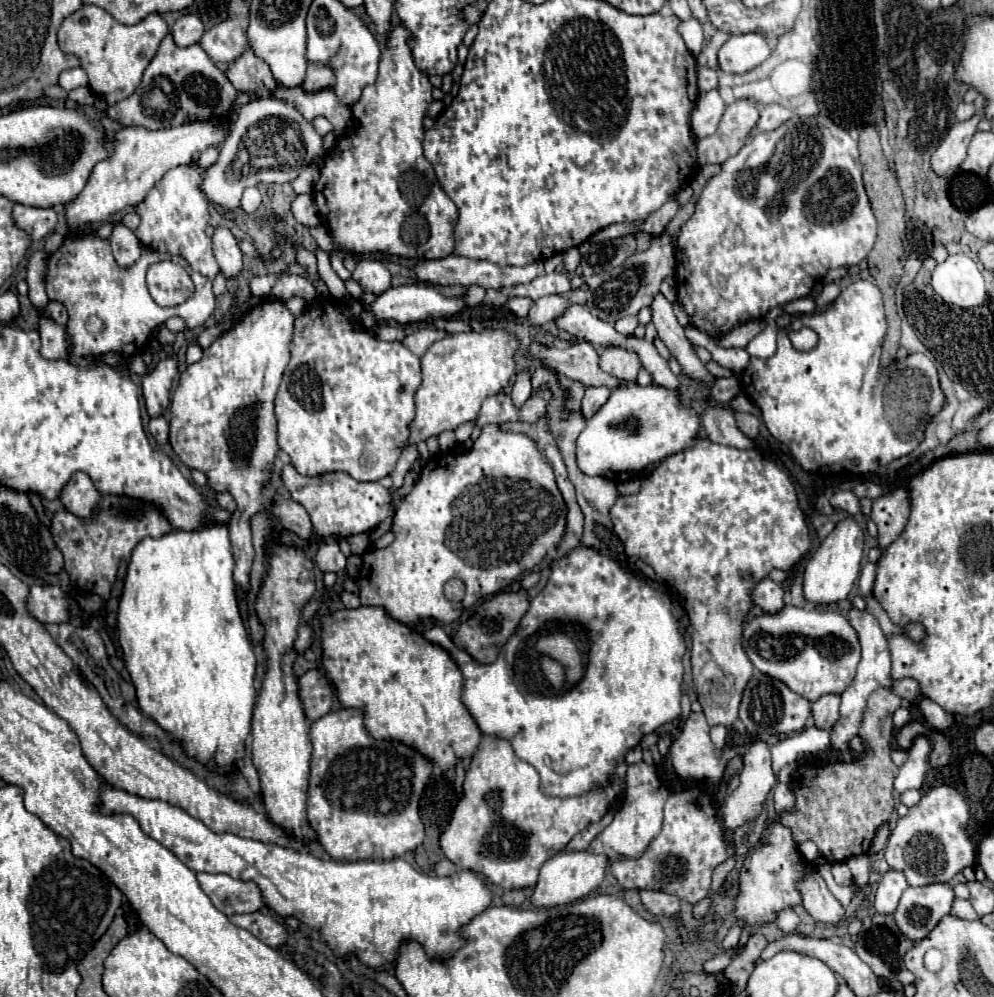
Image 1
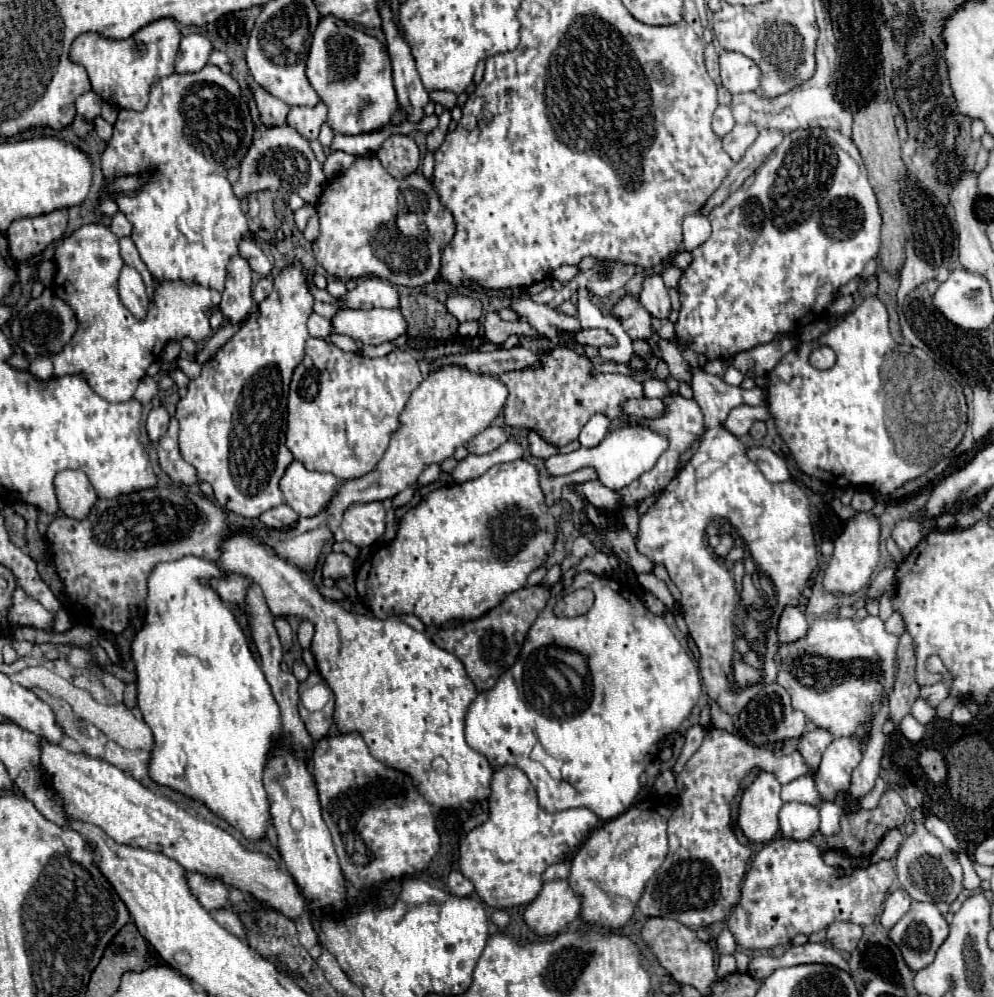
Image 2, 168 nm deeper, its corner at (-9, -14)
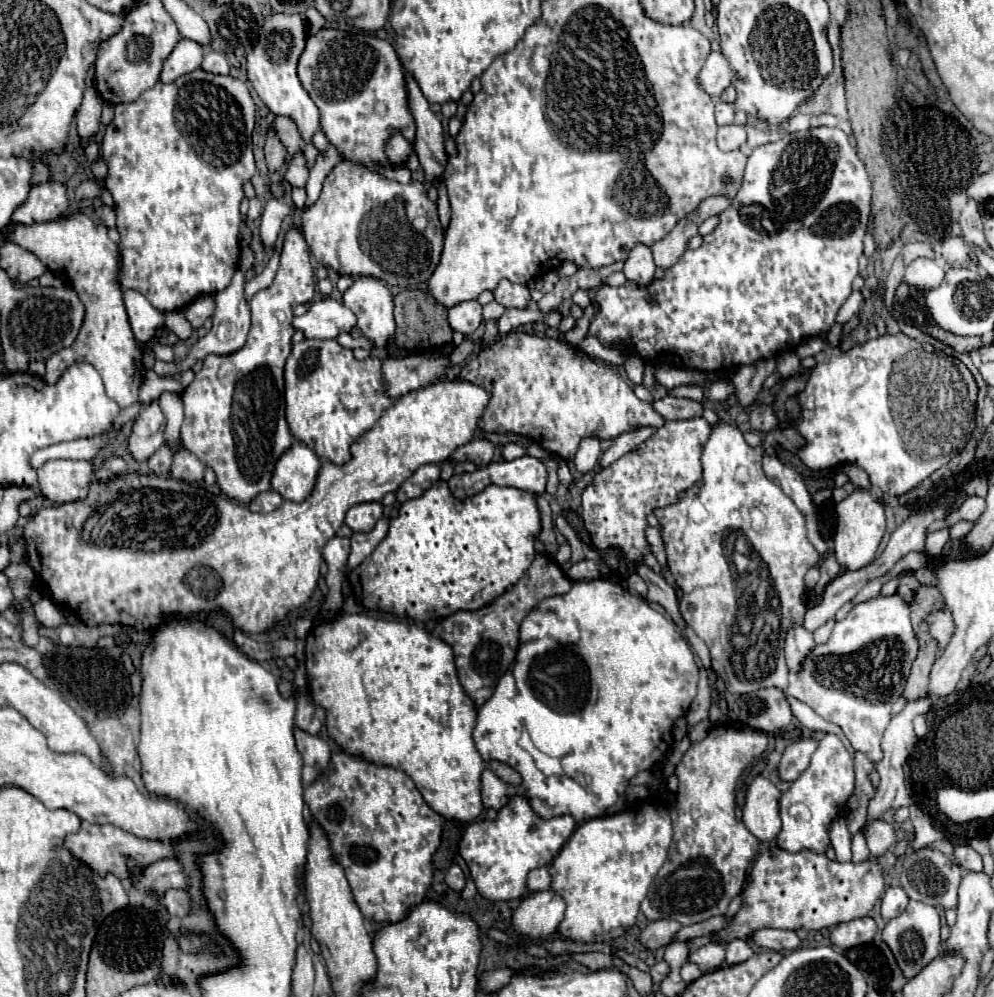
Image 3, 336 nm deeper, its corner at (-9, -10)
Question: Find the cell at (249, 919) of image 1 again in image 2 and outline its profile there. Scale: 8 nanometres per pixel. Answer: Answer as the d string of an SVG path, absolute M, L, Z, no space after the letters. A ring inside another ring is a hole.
M219 909L219 911L211 911L211 915L217 919L217 923L221 923L229 933L237 935L239 939L247 939L247 927L241 921L241 917L237 913L233 913L231 909Z

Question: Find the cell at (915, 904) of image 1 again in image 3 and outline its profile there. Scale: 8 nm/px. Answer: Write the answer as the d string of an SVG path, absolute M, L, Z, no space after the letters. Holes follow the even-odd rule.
M911 901L899 917L891 919L885 925L881 937L889 945L889 949L893 951L893 955L897 959L897 965L901 967L907 981L913 979L923 967L927 967L941 953L939 929L941 929L941 919L939 919L937 909L931 907L931 905L925 905L921 901Z

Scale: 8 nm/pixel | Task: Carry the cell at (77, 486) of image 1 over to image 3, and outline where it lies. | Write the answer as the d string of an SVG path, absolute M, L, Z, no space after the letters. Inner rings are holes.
M47 461L37 469L39 487L43 497L51 503L67 503L85 499L89 491L89 483L93 477L93 467L89 461Z

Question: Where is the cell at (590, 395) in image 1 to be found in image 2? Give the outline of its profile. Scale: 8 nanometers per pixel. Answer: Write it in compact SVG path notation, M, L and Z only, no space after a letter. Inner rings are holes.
M601 413L593 415L593 417L587 421L587 425L583 427L581 435L579 435L581 445L583 445L583 447L595 447L595 445L601 443L601 439L607 435L609 427L611 427L611 419L609 419L607 415L601 415Z

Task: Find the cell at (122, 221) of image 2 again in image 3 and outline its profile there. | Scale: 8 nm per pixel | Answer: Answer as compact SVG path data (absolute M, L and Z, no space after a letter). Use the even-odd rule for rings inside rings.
M101 205L95 209L95 215L107 225L107 227L115 227L115 211L107 205Z

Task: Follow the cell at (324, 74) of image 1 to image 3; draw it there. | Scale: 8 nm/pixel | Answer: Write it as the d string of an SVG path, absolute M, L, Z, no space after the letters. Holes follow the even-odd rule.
M277 117L273 121L273 131L277 133L279 141L285 145L285 151L287 151L287 157L285 161L289 163L291 157L303 149L303 139L295 127L295 123L289 119L289 117Z

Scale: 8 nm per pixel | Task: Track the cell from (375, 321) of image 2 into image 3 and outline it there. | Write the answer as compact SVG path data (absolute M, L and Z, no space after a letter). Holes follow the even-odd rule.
M331 297L311 303L305 315L293 317L293 329L303 331L307 339L335 339L351 327L355 327L355 315Z

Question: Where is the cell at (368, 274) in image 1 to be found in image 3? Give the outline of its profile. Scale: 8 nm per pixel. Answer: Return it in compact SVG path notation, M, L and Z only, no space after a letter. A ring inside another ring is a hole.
M359 277L345 291L343 303L355 313L359 331L373 343L373 347L383 349L395 333L393 297L387 285L373 277Z

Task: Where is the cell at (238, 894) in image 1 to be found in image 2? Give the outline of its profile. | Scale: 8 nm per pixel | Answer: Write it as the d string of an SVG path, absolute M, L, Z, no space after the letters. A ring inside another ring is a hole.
M187 873L189 879L189 887L195 893L195 897L199 899L199 903L207 909L207 911L215 911L215 909L223 909L229 901L229 889L213 879L207 879L199 873Z

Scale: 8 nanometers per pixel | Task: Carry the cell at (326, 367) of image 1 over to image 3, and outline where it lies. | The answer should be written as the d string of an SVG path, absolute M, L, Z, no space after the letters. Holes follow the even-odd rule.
M305 339L293 345L285 363L285 403L293 437L309 445L319 457L345 463L349 445L375 425L381 413L393 405L393 399L383 395L379 357L357 361L351 349L341 347L335 339Z

